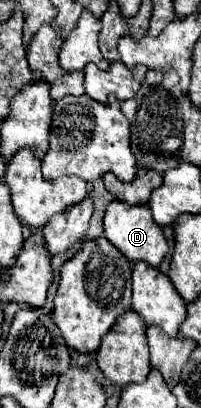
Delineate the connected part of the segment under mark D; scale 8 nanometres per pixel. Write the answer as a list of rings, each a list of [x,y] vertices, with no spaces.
[[[112,201],[104,215],[104,237],[126,257],[130,263],[144,261],[150,267],[158,267],[168,253],[168,243],[162,233],[162,227],[156,225],[148,207],[128,207],[126,203]]]

